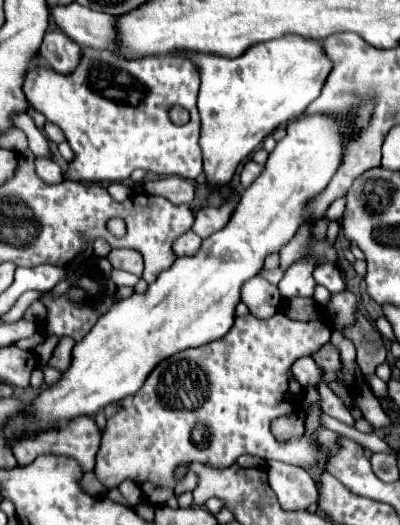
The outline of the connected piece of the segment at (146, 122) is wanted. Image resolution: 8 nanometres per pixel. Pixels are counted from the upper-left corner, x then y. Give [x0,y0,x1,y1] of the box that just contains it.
[23,49,201,181]

